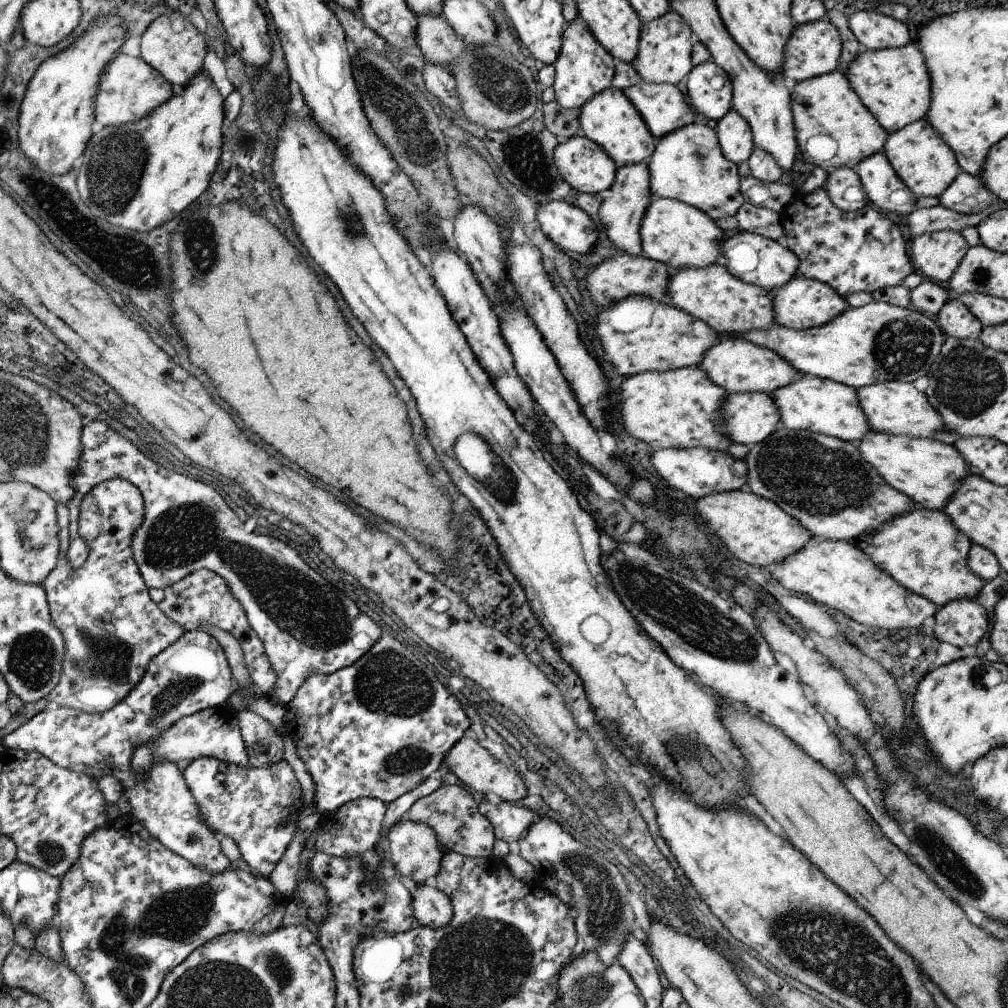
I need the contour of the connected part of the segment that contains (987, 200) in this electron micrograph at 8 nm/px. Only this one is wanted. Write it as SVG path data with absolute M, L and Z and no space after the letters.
M966 172L958 175L939 196L940 205L962 214L978 214L980 210L997 204L997 201L979 177Z

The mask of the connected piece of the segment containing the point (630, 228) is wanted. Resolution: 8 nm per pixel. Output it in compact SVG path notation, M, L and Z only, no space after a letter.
M648 161L638 162L638 164L628 164L617 168L615 172L614 184L609 188L612 192L610 198L602 202L599 208L601 223L606 227L606 232L610 242L630 256L642 256L640 225L642 218L650 206L650 172Z

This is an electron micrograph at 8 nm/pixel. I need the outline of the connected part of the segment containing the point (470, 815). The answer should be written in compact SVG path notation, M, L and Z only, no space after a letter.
M456 784L442 785L438 790L417 800L405 814L405 819L412 822L424 822L436 833L437 840L448 851L464 856L488 858L495 856L495 837L492 824L478 810L478 803L468 788Z

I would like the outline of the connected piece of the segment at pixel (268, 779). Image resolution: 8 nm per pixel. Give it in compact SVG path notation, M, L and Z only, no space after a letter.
M197 758L184 770L183 777L207 819L208 826L218 837L228 836L236 842L244 862L252 868L252 874L270 878L283 854L290 848L299 828L300 813L304 810L302 784L291 763L283 758L268 767L244 768L215 758Z

